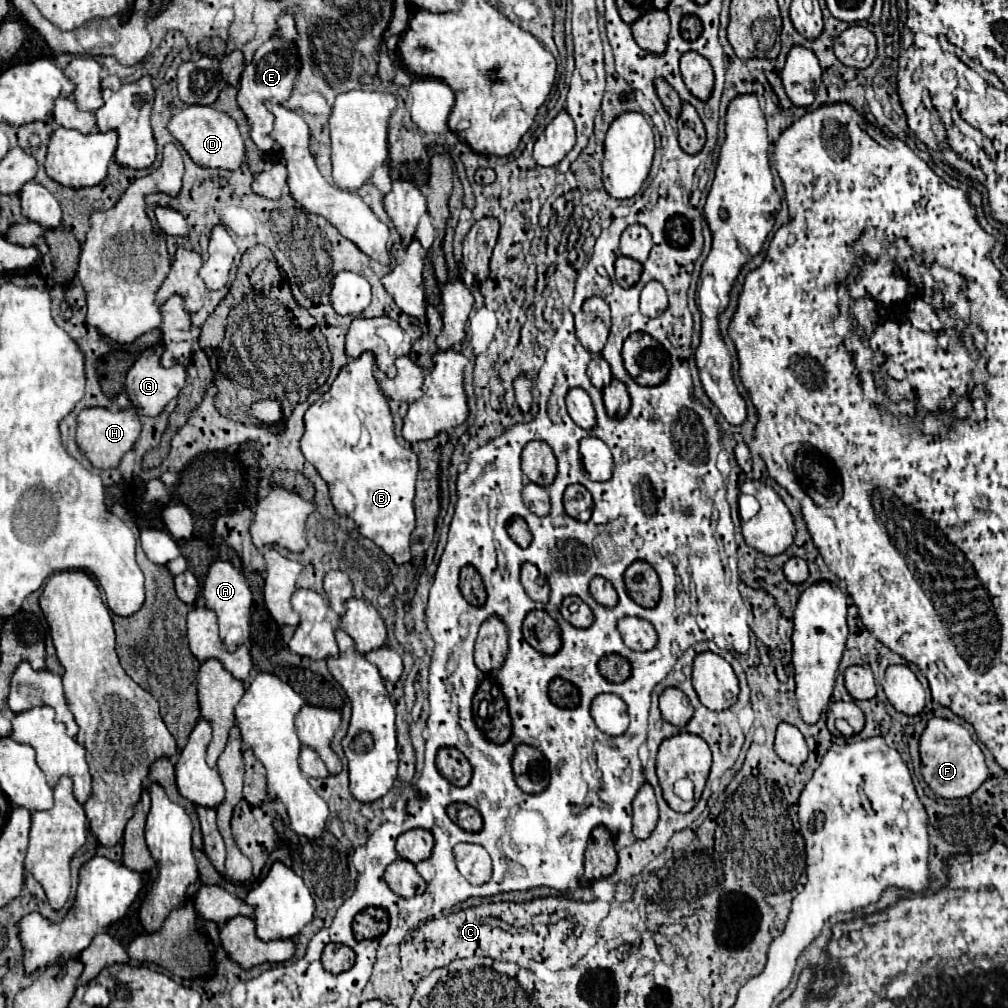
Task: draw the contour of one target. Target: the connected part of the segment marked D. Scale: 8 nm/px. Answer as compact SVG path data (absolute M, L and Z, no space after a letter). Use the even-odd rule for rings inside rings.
M186 106L178 114L174 114L168 122L170 134L182 144L182 148L188 152L188 156L198 164L206 168L226 168L236 170L240 168L244 160L244 142L238 132L236 122L224 114L214 110L212 106Z

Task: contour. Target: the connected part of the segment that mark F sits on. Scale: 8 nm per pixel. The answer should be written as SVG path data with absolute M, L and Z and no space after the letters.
M932 718L920 738L920 756L922 756L922 776L930 788L942 798L964 798L980 788L988 778L988 766L980 746L972 740L970 732L946 718Z

